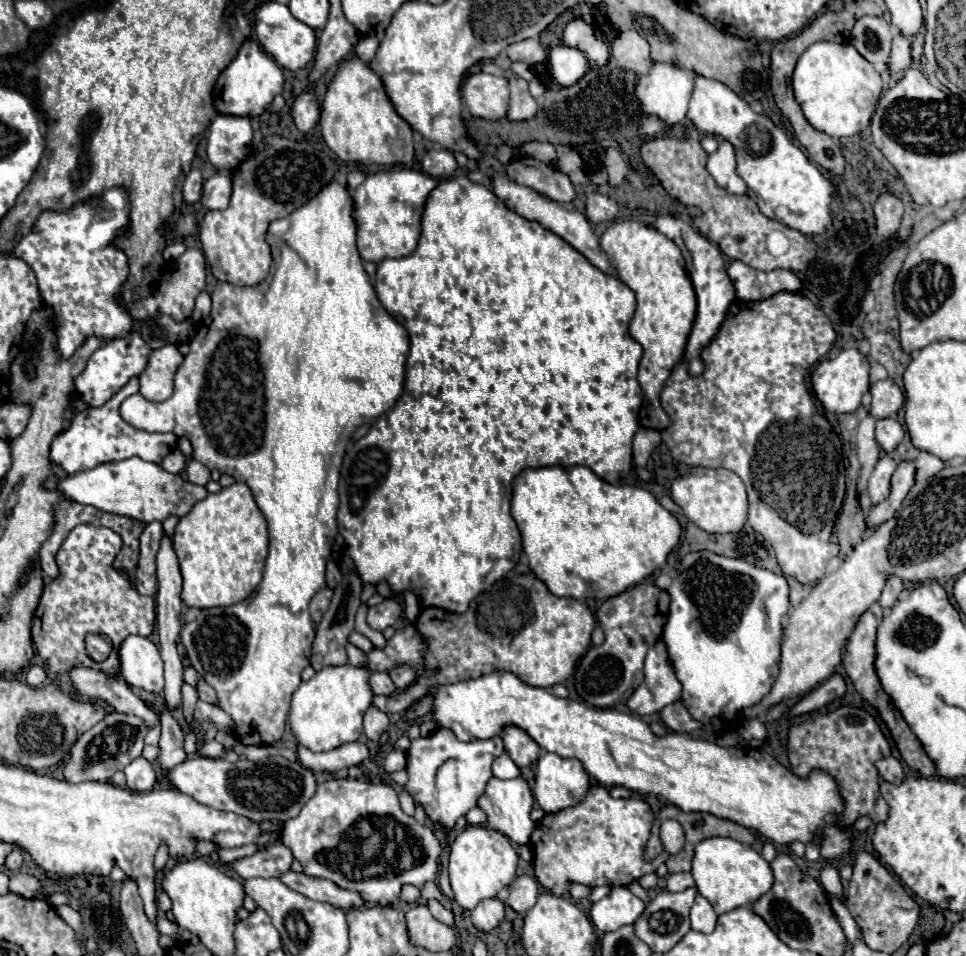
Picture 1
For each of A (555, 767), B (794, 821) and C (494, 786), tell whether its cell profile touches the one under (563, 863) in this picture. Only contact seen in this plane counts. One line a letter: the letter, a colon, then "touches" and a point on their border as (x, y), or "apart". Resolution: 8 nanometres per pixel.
A: touches (571, 804)
B: touches (601, 784)
C: touches (532, 833)

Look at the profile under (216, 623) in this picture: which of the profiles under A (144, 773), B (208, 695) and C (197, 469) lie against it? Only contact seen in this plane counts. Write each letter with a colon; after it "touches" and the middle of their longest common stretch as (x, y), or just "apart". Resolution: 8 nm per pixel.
A: apart
B: touches (213, 689)
C: touches (201, 463)

